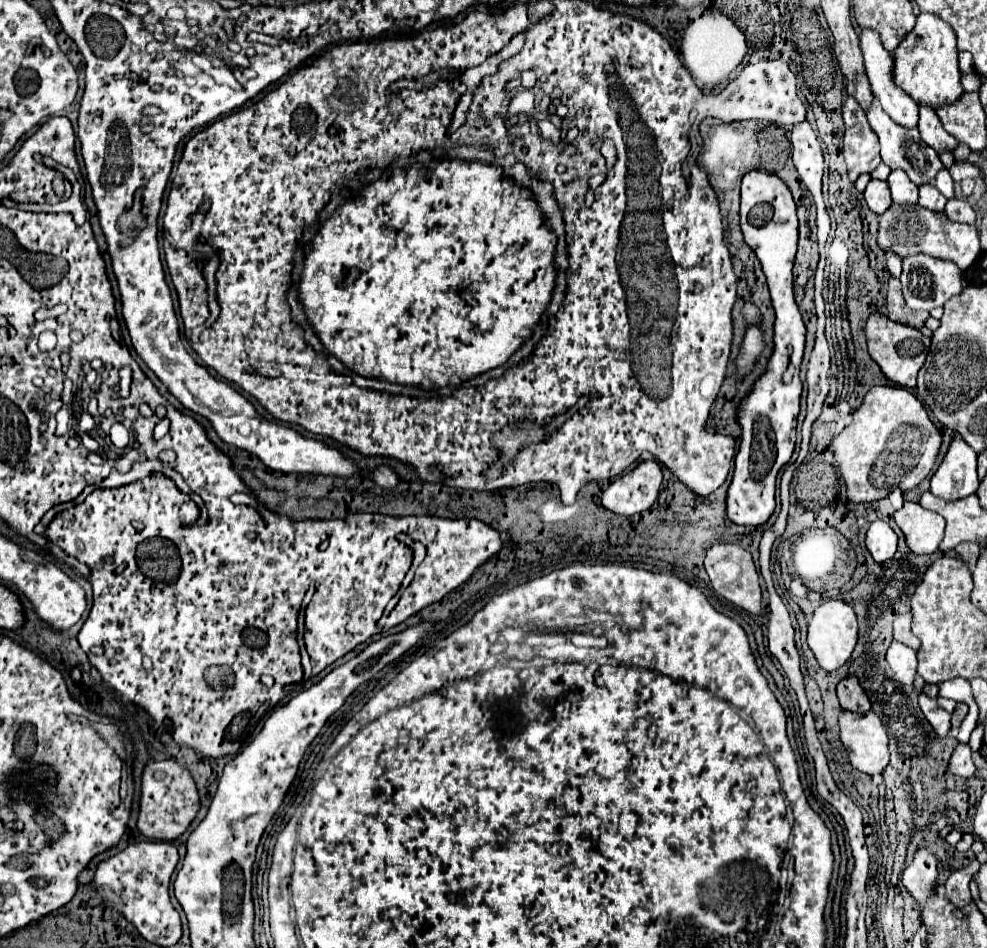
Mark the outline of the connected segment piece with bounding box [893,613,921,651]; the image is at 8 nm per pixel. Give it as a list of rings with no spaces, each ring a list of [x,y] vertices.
[[[905,613],[905,615],[901,615],[901,617],[895,619],[895,623],[893,623],[893,635],[895,635],[897,641],[905,643],[907,647],[911,647],[915,651],[921,647],[919,639],[911,633],[911,613]]]

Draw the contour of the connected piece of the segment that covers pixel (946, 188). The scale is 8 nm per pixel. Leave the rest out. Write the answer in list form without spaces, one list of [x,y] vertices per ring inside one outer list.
[[[947,169],[939,171],[939,175],[937,175],[935,183],[937,183],[937,189],[939,189],[939,191],[941,191],[941,193],[943,193],[947,199],[955,199],[953,179],[951,179],[951,175],[949,175],[949,171],[947,171]]]

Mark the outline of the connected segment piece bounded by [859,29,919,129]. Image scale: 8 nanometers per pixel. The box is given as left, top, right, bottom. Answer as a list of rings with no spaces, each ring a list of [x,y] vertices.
[[[869,29],[861,31],[861,51],[865,57],[865,71],[873,89],[873,95],[879,99],[883,111],[901,127],[915,129],[919,123],[917,103],[895,87],[891,79],[891,53],[879,43],[879,35]]]

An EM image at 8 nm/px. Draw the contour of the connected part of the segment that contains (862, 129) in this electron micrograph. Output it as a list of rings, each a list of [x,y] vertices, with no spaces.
[[[851,97],[843,101],[843,121],[845,121],[843,155],[847,161],[849,179],[857,181],[861,173],[871,173],[881,163],[879,137],[871,129],[865,111]]]

